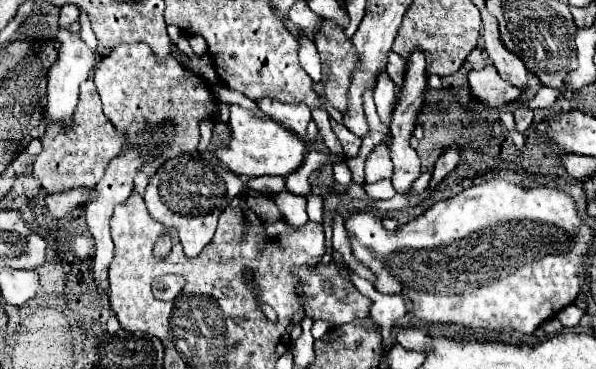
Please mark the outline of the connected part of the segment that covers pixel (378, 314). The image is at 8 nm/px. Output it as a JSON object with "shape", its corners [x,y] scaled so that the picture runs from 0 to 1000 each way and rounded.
{"shape":[[[560,675],[559,702],[564,713],[572,713],[579,724],[579,732],[586,737],[586,759],[592,764],[592,775],[596,775],[606,797],[612,797],[612,802],[619,802],[619,808],[626,813],[622,851],[619,851],[619,856],[622,856],[633,878],[639,878],[643,921],[646,921],[649,938],[656,938],[653,900],[656,900],[659,878],[683,851],[680,824],[676,824],[676,808],[673,808],[673,802],[646,802],[646,797],[633,791],[619,759],[609,759],[609,753],[602,753],[602,748],[596,748],[596,737],[589,737],[589,732],[581,724],[572,688]]]}

